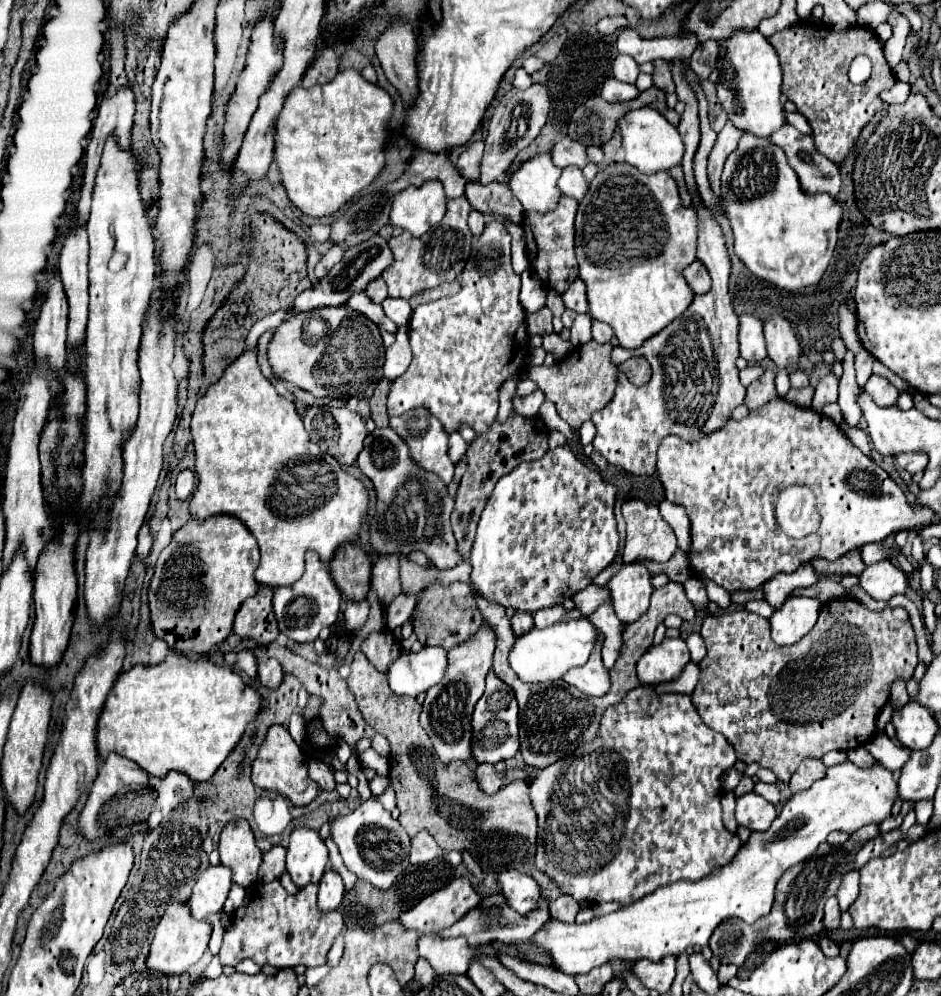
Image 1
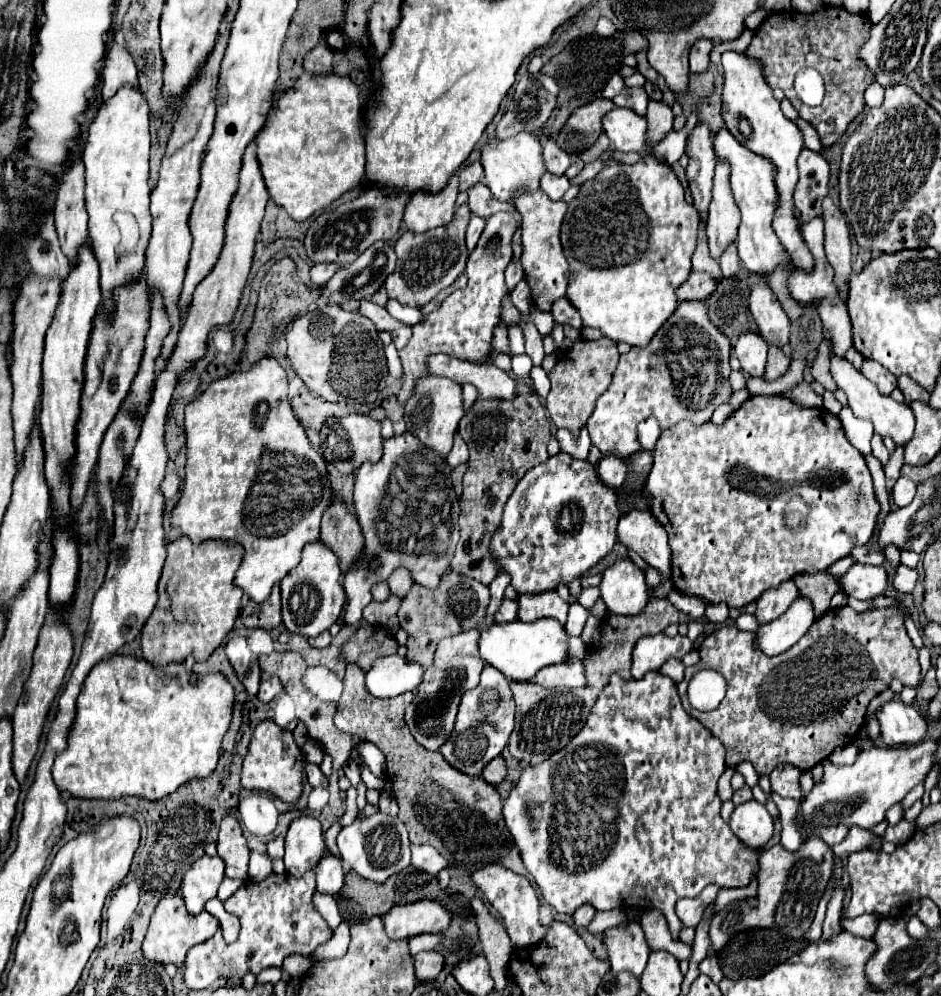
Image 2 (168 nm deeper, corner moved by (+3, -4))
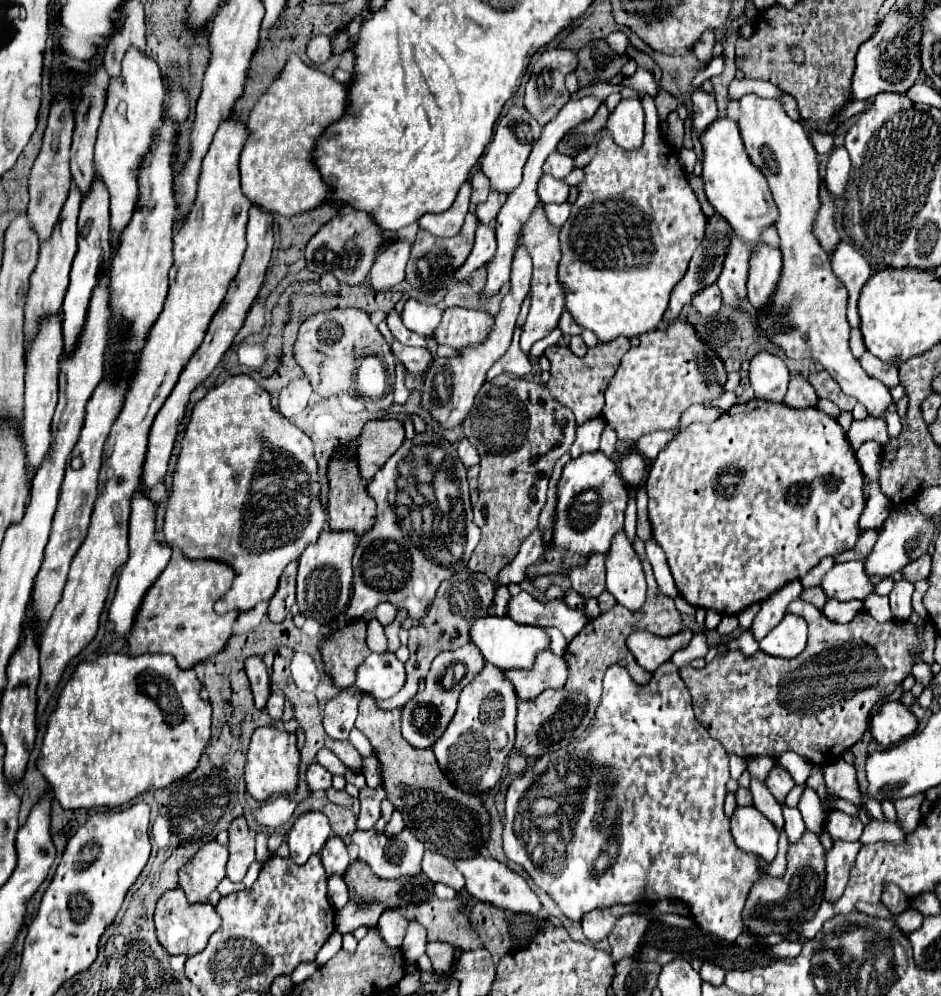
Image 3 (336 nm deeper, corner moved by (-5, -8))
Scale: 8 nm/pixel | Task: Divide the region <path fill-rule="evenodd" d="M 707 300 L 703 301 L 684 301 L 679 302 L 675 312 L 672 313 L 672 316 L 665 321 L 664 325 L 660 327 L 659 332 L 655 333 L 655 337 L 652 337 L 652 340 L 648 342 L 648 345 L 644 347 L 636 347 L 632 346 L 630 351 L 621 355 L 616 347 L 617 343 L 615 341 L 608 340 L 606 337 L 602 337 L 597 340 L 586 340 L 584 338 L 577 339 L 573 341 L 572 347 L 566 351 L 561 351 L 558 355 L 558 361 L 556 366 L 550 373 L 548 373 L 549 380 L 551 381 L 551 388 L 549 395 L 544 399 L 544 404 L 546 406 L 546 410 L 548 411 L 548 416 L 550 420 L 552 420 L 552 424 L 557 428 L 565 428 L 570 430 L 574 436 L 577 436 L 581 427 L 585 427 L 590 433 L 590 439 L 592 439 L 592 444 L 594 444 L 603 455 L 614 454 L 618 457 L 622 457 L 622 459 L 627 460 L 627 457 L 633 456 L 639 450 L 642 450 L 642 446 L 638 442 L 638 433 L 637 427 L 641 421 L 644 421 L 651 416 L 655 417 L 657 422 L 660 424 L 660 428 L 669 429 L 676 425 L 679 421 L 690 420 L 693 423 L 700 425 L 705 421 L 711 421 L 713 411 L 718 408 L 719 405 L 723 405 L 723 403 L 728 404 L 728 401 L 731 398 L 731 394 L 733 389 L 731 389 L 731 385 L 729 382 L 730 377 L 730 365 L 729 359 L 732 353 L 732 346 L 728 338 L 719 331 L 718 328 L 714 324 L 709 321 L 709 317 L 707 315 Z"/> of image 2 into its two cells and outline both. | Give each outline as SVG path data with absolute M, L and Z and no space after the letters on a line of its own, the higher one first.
M707 300L679 302L675 312L660 327L659 332L655 333L648 345L632 346L630 351L620 355L610 386L596 398L594 410L585 422L592 444L598 447L603 455L614 454L627 460L627 457L642 450L636 428L641 421L651 416L658 420L662 430L669 429L683 420L700 425L711 421L712 413L719 405L728 404L733 392L729 382L732 346L728 338L709 321L707 310Z
M604 336L597 340L581 338L573 341L570 349L559 353L556 366L548 373L552 385L549 395L544 399L554 426L568 429L574 436L577 436L581 427L585 427L586 420L594 410L596 398L612 382L621 355L616 344Z

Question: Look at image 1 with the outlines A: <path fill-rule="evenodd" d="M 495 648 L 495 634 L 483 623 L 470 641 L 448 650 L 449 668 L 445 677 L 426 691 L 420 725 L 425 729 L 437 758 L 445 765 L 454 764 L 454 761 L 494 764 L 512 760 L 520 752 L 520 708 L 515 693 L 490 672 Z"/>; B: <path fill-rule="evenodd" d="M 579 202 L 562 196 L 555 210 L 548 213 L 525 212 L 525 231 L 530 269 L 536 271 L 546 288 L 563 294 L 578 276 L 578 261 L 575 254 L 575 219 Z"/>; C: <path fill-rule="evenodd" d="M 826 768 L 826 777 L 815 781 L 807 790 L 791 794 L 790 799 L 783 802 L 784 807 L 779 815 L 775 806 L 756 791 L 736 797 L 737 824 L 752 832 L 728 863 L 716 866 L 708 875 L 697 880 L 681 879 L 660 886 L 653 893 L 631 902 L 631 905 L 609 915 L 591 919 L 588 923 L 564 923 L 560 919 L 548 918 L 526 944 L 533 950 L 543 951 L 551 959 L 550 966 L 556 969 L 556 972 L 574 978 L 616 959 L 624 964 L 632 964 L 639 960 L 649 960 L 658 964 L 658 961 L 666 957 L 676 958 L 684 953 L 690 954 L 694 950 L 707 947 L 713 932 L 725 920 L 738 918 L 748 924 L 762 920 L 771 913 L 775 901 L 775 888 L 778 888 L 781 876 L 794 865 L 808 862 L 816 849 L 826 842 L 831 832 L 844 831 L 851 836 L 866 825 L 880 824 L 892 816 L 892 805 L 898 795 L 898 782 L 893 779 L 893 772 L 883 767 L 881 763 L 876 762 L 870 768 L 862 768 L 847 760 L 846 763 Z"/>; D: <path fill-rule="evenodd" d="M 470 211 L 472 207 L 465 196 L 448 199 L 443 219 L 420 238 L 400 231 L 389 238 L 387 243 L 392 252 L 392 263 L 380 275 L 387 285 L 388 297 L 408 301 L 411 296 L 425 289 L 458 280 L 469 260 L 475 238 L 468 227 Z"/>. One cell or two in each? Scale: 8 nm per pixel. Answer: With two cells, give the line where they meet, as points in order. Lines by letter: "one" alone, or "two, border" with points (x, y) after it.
A: two, border (489, 671), (485, 675), (485, 688), (474, 705), (471, 716), (474, 760)
B: one
C: two, border (777, 815), (765, 830), (754, 830), (752, 832)
D: one

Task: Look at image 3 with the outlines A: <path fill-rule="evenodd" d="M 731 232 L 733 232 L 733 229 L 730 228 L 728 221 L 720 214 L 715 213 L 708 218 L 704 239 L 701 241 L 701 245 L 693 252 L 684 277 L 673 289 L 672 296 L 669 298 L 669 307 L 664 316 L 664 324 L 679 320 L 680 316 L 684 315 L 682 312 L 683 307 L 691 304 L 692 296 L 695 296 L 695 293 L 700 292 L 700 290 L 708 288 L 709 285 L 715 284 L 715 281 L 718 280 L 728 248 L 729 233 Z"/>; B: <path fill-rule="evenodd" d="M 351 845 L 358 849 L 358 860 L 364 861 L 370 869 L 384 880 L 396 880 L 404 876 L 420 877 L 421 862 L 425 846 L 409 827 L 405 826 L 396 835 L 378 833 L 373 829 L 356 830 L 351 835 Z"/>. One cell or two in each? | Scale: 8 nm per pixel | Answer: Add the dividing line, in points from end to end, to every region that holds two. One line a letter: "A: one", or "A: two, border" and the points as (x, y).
A: one
B: one

